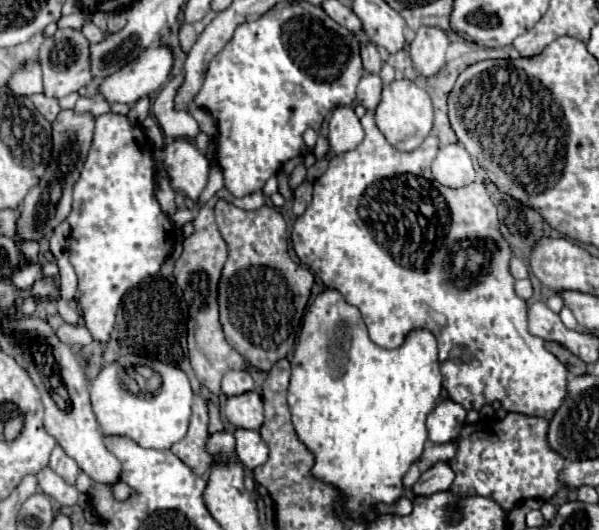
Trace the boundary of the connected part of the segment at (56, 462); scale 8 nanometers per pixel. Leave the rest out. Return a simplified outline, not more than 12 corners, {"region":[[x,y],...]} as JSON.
{"region":[[58,446],[48,464],[58,476],[76,484],[78,466]]}

